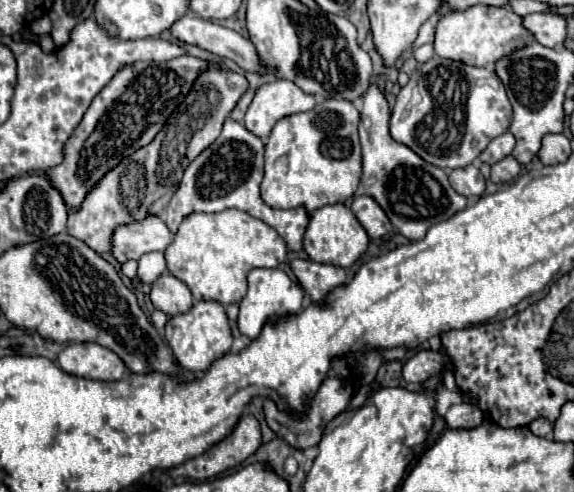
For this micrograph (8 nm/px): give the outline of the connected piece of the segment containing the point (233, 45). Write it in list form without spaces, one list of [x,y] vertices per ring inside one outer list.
[[[181,17],[177,23],[173,23],[171,33],[173,33],[175,39],[179,39],[179,41],[183,41],[183,43],[195,43],[195,45],[199,45],[201,49],[205,49],[205,51],[209,51],[211,55],[215,55],[215,57],[223,57],[223,59],[235,61],[241,69],[245,69],[245,71],[249,71],[249,73],[257,73],[257,75],[261,75],[261,77],[275,75],[275,67],[263,65],[263,61],[261,61],[261,57],[259,57],[255,45],[251,45],[249,39],[241,37],[239,33],[235,33],[235,31],[227,29],[227,27],[215,25],[215,23],[207,21],[207,19]]]

